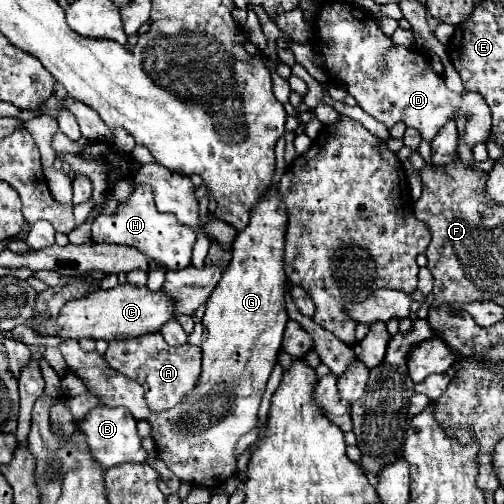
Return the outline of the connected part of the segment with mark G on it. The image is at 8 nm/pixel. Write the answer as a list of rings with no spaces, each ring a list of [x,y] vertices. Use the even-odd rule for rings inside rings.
[[[272,182],[252,208],[250,224],[238,232],[232,244],[232,260],[208,298],[202,318],[202,374],[196,388],[176,408],[152,412],[142,386],[112,370],[102,354],[96,350],[84,352],[76,340],[60,344],[66,364],[76,370],[92,394],[106,406],[124,406],[136,420],[144,418],[152,424],[152,438],[160,450],[160,460],[164,460],[168,470],[181,481],[199,484],[193,487],[214,488],[234,476],[236,444],[258,426],[260,400],[276,364],[288,322],[284,300],[288,286],[284,270],[286,228],[288,212],[278,192],[278,184]]]

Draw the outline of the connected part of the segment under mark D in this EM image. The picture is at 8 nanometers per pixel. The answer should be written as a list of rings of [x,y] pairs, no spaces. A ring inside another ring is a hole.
[[[326,2],[316,16],[312,42],[324,58],[330,80],[344,86],[358,100],[358,106],[384,126],[392,128],[396,122],[404,122],[430,142],[448,120],[456,120],[456,114],[462,112],[466,118],[464,144],[474,148],[478,142],[488,140],[492,116],[484,98],[478,92],[456,94],[448,90],[444,78],[432,70],[424,50],[392,44],[362,8],[346,2]],[[382,64],[384,70],[380,70]]]

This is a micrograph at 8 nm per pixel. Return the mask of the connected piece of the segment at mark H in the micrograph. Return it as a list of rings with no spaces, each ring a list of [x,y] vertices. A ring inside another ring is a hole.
[[[136,188],[128,202],[120,204],[116,214],[100,214],[92,224],[94,242],[112,242],[138,248],[144,256],[166,270],[182,270],[190,266],[194,238],[194,230],[186,224],[180,224],[176,216],[156,212],[156,206],[152,204],[152,192],[148,192],[148,188]]]

